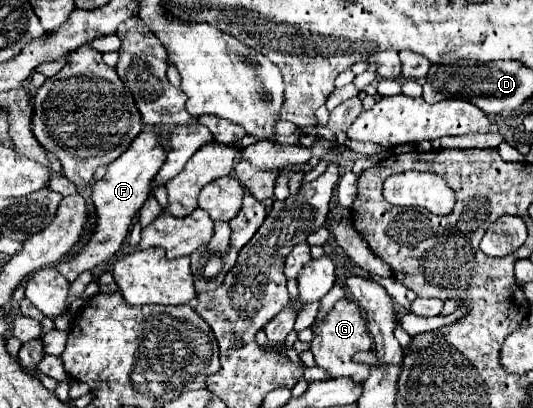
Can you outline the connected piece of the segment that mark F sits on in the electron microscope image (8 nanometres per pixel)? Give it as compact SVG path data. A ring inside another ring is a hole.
M143 130L133 140L129 150L125 150L121 154L121 158L113 160L107 166L107 174L103 176L103 180L93 184L91 200L93 200L97 220L95 220L95 228L93 228L93 234L91 234L87 246L83 246L75 254L75 258L67 258L55 266L69 282L73 282L81 272L93 270L97 264L109 260L121 248L121 244L129 232L129 226L133 224L139 208L149 198L151 180L159 172L163 162L165 162L165 148L161 146L155 130Z

